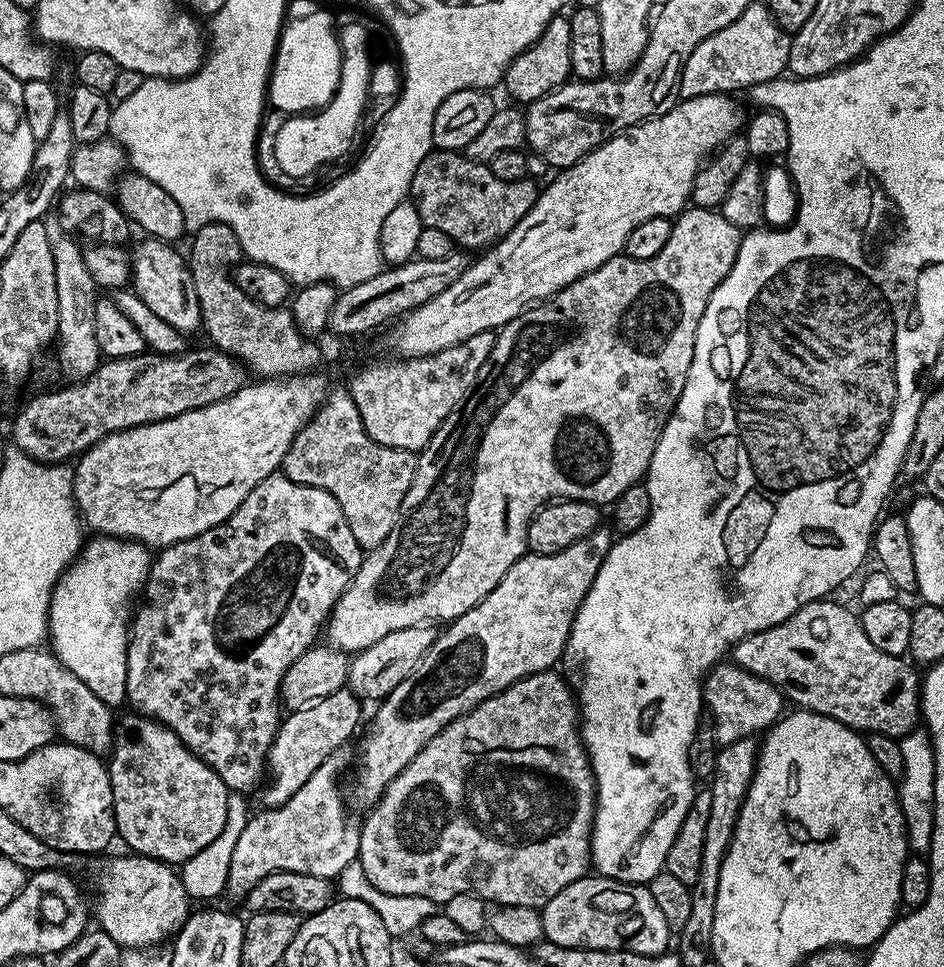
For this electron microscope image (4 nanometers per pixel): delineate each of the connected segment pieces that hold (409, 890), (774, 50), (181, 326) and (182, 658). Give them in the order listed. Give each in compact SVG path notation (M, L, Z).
M549 670L547 672L535 672L529 676L523 676L518 682L514 682L506 690L502 690L498 695L490 697L486 702L479 704L474 710L470 710L465 716L459 716L454 722L450 722L450 726L446 726L434 738L430 738L430 742L426 742L426 746L422 746L422 750L418 750L418 754L414 754L414 758L396 775L390 782L390 786L386 786L386 790L381 794L380 799L372 805L368 816L364 820L364 824L359 825L360 829L360 855L358 859L365 870L366 878L373 883L378 890L384 891L390 895L418 895L421 898L430 898L436 900L439 896L444 896L447 900L455 896L479 896L481 900L492 906L526 906L527 908L535 908L543 910L546 902L550 902L550 898L554 898L554 894L558 894L558 890L566 890L566 886L570 886L570 882L581 880L583 876L589 875L590 861L592 859L592 823L594 822L594 814L596 813L596 779L592 773L592 764L588 760L588 751L584 748L584 742L580 738L578 731L578 701L565 677L559 671Z
M753 2L735 22L730 22L726 30L710 34L686 58L680 72L680 95L714 96L717 94L736 94L736 91L753 88L755 84L781 79L785 75L790 58L792 36L783 32L768 9L767 3Z
M144 238L144 241L135 249L131 249L132 278L131 291L135 292L150 311L158 314L165 322L170 322L174 330L181 334L189 334L201 327L200 307L198 306L198 294L194 294L194 278L188 269L187 259L175 252L173 245L167 240L153 240Z
M273 474L266 477L262 482L258 482L258 486L254 486L254 490L250 490L250 494L246 494L246 498L238 506L238 510L234 510L234 514L230 514L230 518L226 518L218 526L214 526L210 530L206 530L202 534L198 534L194 538L186 538L177 544L169 544L153 559L152 569L148 575L148 582L144 586L142 599L139 601L138 607L134 612L134 619L130 624L130 635L128 638L128 657L126 658L126 694L128 695L127 703L133 704L135 711L141 716L149 716L152 720L156 720L159 724L165 724L171 732L176 732L178 738L186 745L191 752L198 758L202 758L202 762L206 762L218 774L218 778L222 778L222 782L226 782L226 786L233 793L236 792L252 792L256 787L261 787L260 779L263 781L266 776L266 761L268 751L274 742L277 730L280 729L280 721L282 719L282 705L280 702L280 687L282 686L282 678L286 674L286 670L290 670L290 666L294 666L294 662L298 662L298 658L302 658L302 654L306 654L306 650L313 647L317 643L316 635L321 635L322 629L327 625L328 618L332 614L332 607L338 602L338 598L342 598L342 594L350 586L350 582L354 578L354 574L358 574L360 569L360 561L362 559L362 549L358 546L358 542L354 538L354 533L350 531L350 522L346 522L346 514L342 514L342 506L338 506L338 502L324 488L315 488L314 486L306 486L299 484L283 474Z

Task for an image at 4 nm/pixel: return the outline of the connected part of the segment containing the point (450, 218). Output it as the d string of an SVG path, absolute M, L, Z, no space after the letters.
M433 150L426 158L422 158L418 170L414 170L410 203L418 210L420 220L426 228L442 230L442 234L451 238L453 245L464 250L487 250L503 238L532 209L537 195L538 184L535 179L525 178L518 182L502 182L502 178L497 178L488 169L487 163L471 160L463 151Z

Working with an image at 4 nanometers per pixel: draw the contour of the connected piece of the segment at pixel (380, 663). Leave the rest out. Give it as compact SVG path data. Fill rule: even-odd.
M419 624L406 630L394 630L394 634L386 634L386 638L378 638L378 642L374 642L366 650L355 653L348 665L348 691L353 692L362 702L385 700L394 690L394 686L410 678L426 650L430 650L438 635L437 629L432 628L435 627Z

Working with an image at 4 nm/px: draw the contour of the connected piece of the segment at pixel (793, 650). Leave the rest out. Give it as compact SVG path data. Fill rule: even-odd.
M825 598L810 602L790 614L786 622L778 622L778 626L770 626L764 632L747 636L734 645L730 653L731 659L750 674L770 681L791 703L792 700L796 703L793 705L797 709L829 716L842 722L847 728L855 728L861 734L877 732L903 738L909 732L917 731L922 720L922 680L918 672L916 676L917 669L905 657L882 654L882 650L878 650L878 646L874 646L874 642L866 638L866 630L862 630L859 615L834 601L835 599Z

